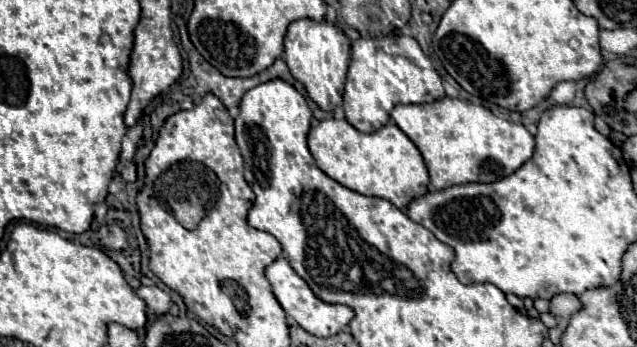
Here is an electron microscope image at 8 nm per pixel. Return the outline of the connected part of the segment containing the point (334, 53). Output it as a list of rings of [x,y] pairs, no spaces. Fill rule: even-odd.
[[[302,18],[288,26],[288,34],[284,40],[286,64],[292,76],[304,84],[308,96],[324,112],[332,112],[342,102],[344,80],[350,62],[350,44],[350,38],[336,24],[328,24],[326,20],[316,22],[310,18]]]

